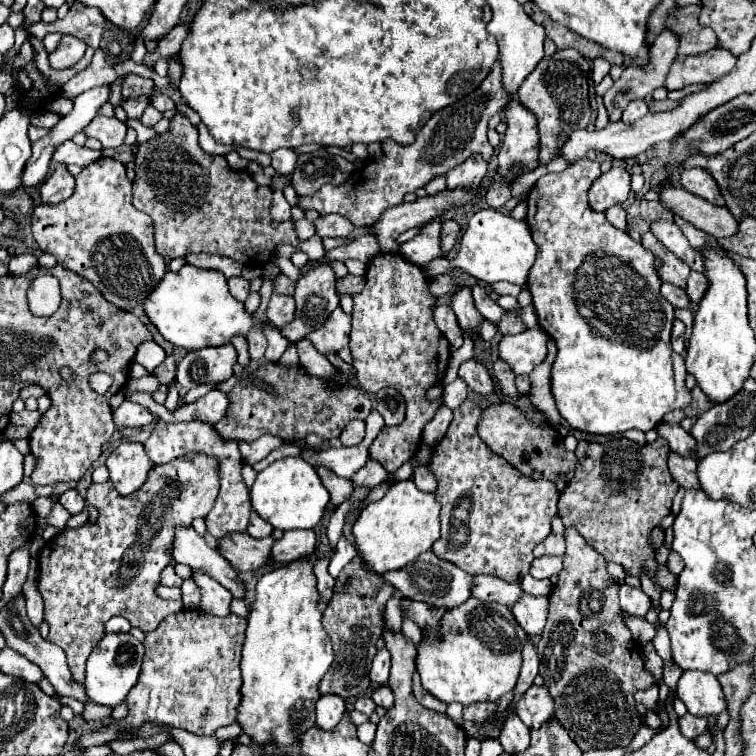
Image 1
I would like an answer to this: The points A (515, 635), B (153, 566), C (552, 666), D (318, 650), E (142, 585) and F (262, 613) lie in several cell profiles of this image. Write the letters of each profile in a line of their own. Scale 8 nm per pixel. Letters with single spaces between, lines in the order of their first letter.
A
B E
C
D F

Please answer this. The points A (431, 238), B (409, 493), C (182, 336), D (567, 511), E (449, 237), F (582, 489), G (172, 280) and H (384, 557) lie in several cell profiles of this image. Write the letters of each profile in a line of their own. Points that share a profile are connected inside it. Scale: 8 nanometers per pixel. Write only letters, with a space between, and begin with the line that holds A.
A
B H
C G
D F
E

